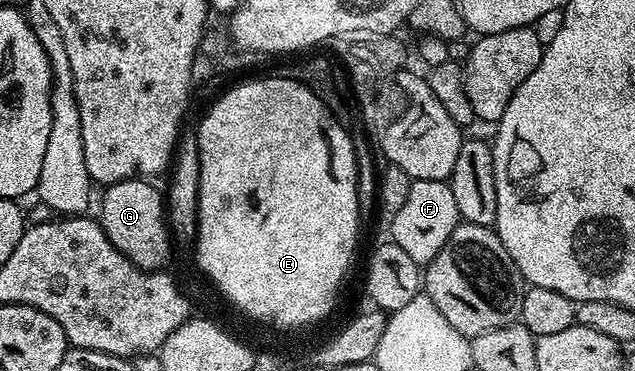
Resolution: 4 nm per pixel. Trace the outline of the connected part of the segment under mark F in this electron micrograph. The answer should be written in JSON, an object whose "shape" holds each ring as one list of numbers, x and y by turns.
{"shape":[[415,180,406,196,406,204,402,204,402,208,391,215,390,238,398,244,398,248,402,248,402,252,406,252,406,256,410,256,410,260,424,268,434,260,434,256,438,256,438,252,442,252,442,244,450,240,450,232,454,232,461,221,454,192,447,181]]}

